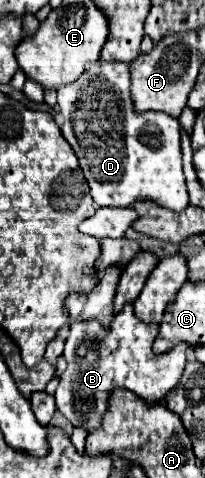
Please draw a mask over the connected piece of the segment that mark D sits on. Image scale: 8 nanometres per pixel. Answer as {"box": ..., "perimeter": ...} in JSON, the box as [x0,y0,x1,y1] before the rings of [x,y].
{"box":[58,60,188,212],"perimeter":[[[104,60],[88,64],[80,80],[58,88],[58,110],[64,116],[62,136],[80,160],[80,168],[90,184],[90,194],[96,206],[132,206],[138,198],[144,198],[180,212],[188,206],[188,192],[182,174],[180,124],[176,118],[164,116],[164,112],[136,112],[132,108],[130,84],[128,64],[104,64]]]}

